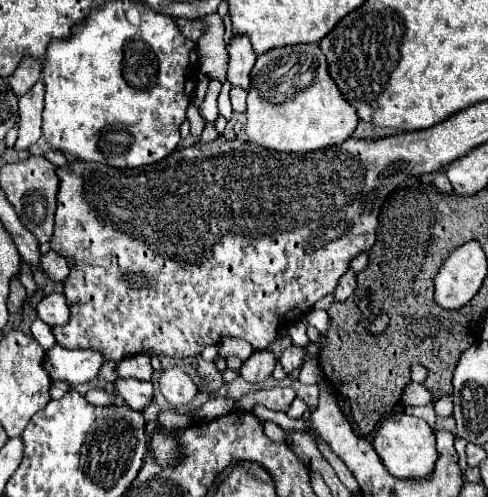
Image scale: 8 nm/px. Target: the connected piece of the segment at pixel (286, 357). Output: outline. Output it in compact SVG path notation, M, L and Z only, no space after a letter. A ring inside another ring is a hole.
M288 347L288 349L282 353L282 357L280 357L278 361L280 361L282 369L290 375L296 367L300 367L302 355L304 355L304 349L302 349L302 347Z

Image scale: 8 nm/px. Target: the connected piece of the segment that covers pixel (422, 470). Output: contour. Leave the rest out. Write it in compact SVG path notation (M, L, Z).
M398 413L398 415L384 417L382 425L374 433L372 445L374 445L376 453L380 455L382 463L386 465L386 469L390 471L390 475L394 475L394 477L420 481L420 479L428 479L434 473L436 459L438 459L434 431L428 427L426 421L422 421L414 415Z

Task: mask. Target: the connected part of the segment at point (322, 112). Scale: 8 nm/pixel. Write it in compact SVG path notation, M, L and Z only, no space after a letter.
M318 43L276 47L258 55L250 73L246 115L248 141L284 153L306 153L340 145L352 137L358 125L354 107L340 97L338 87L330 81L326 57Z

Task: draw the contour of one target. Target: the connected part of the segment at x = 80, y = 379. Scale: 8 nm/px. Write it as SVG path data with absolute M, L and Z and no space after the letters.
M52 347L46 351L44 369L52 381L66 381L72 387L84 385L98 375L102 357L90 351L70 351L64 347Z

